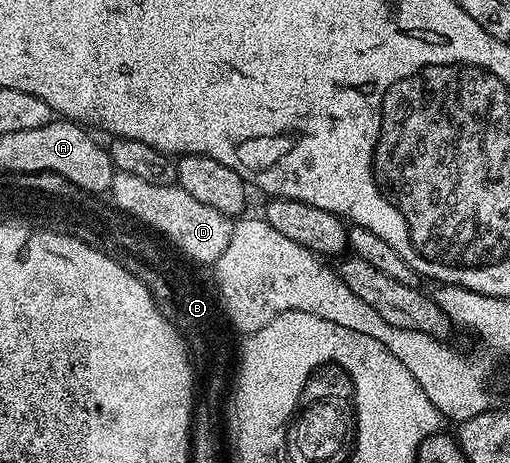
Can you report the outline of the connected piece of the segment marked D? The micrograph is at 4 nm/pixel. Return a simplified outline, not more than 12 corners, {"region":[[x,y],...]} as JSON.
{"region":[[113,174],[121,207],[200,259],[222,257],[234,223],[179,185]]}

